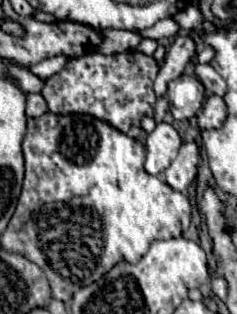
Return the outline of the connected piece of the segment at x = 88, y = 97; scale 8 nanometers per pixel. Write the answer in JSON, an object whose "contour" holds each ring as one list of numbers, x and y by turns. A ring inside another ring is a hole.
{"contour":[[89,52,79,58,71,58,59,74,45,80,43,98,53,114,91,114,99,120,109,122,121,132,127,132,133,124,139,124,143,116,153,116,155,92,153,82,159,72,159,64,143,52,123,54,101,54]]}

